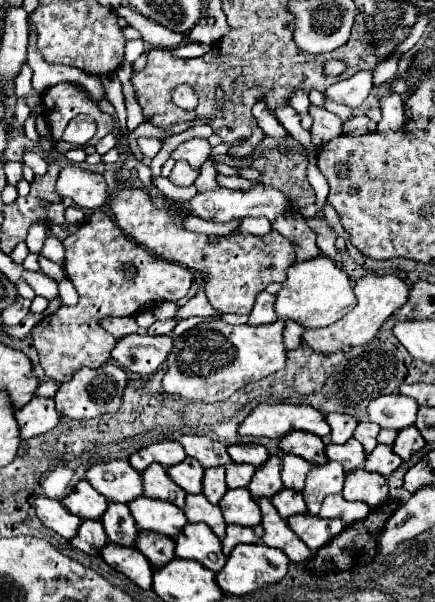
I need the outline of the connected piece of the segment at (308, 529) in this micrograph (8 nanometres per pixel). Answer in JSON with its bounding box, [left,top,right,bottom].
[287,514,345,550]

